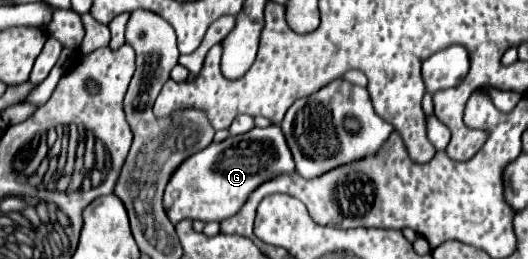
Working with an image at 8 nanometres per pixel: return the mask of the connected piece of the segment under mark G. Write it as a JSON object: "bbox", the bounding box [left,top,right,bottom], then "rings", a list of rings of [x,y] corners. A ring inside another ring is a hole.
{"bbox":[163,127,295,223],"rings":[[[255,127],[245,135],[211,143],[203,151],[185,159],[165,189],[163,205],[171,223],[179,223],[181,219],[199,219],[203,223],[223,221],[239,213],[247,197],[263,185],[263,181],[271,181],[271,177],[279,177],[283,173],[295,173],[295,161],[281,127]]]}

